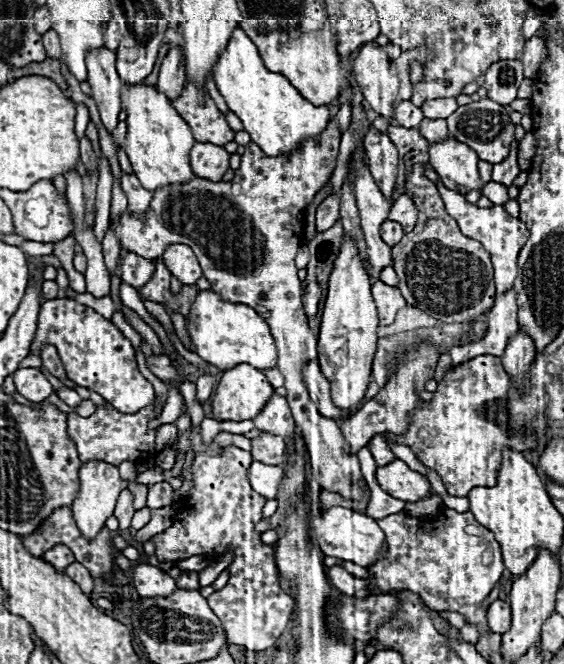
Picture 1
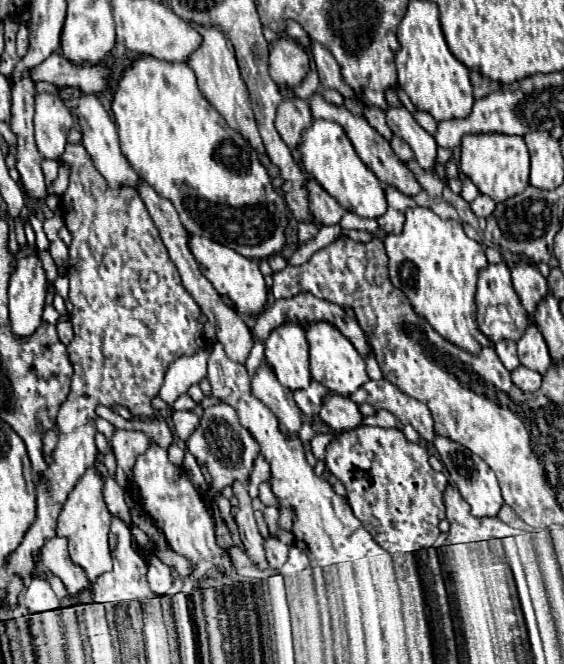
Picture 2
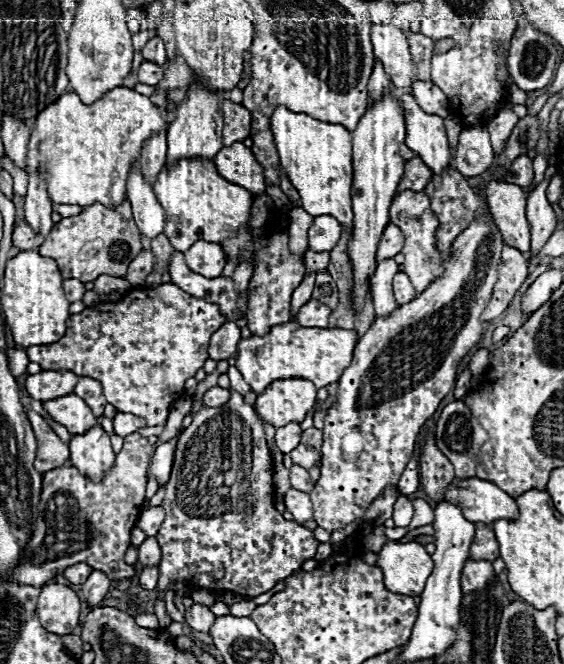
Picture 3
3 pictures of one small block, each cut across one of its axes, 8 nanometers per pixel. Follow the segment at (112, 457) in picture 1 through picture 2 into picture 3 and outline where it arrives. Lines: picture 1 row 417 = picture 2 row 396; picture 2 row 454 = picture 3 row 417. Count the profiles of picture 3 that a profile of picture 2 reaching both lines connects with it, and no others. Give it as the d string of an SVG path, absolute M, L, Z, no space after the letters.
M76 394L46 400L42 406L56 422L66 426L70 434L84 434L98 424L98 418L92 414L88 404L84 404L84 400L80 400Z

